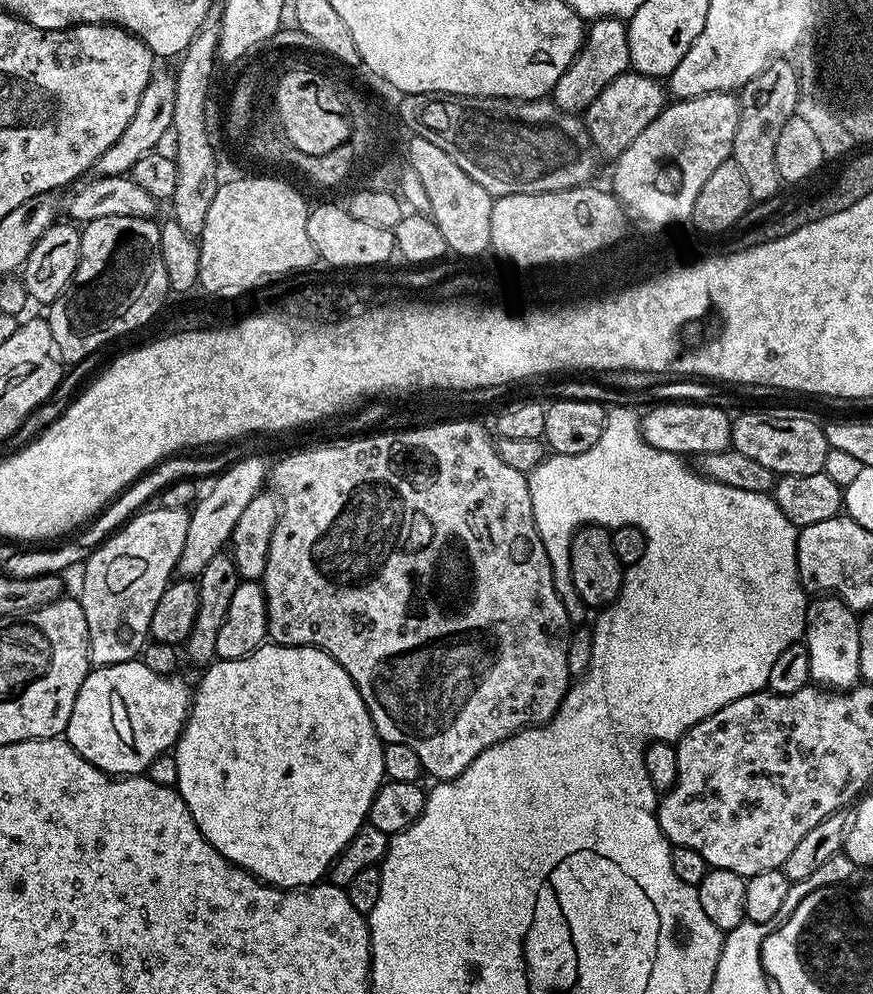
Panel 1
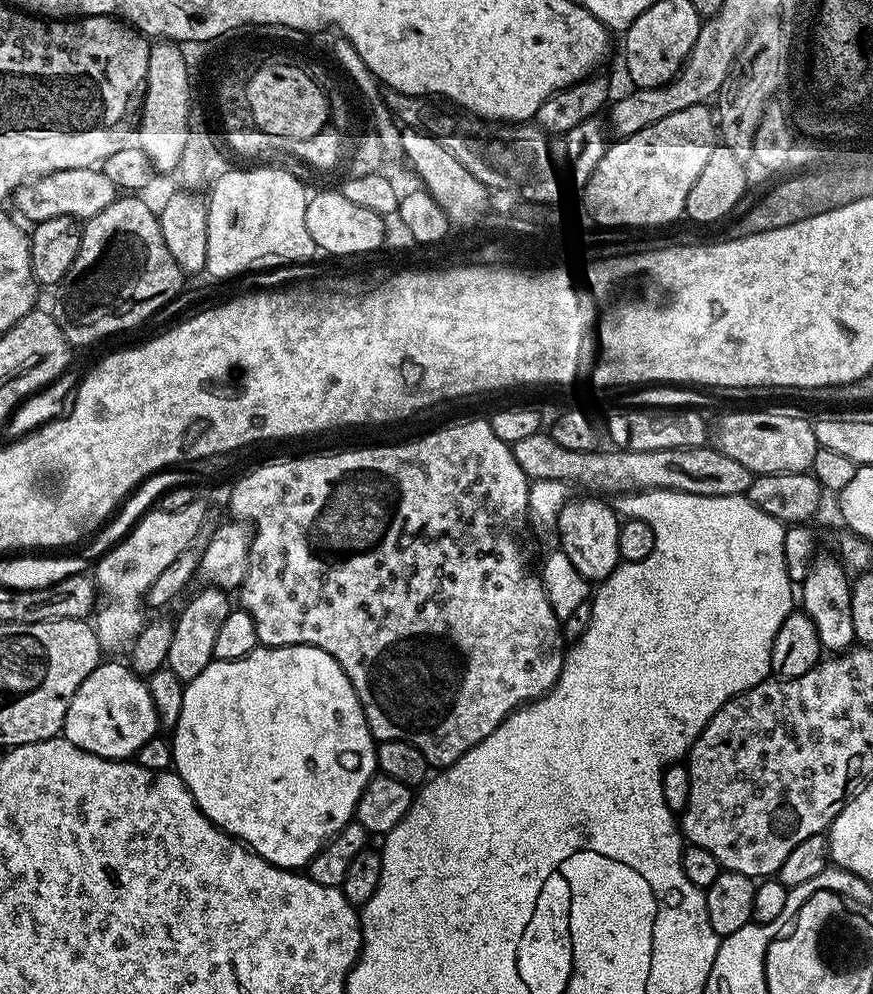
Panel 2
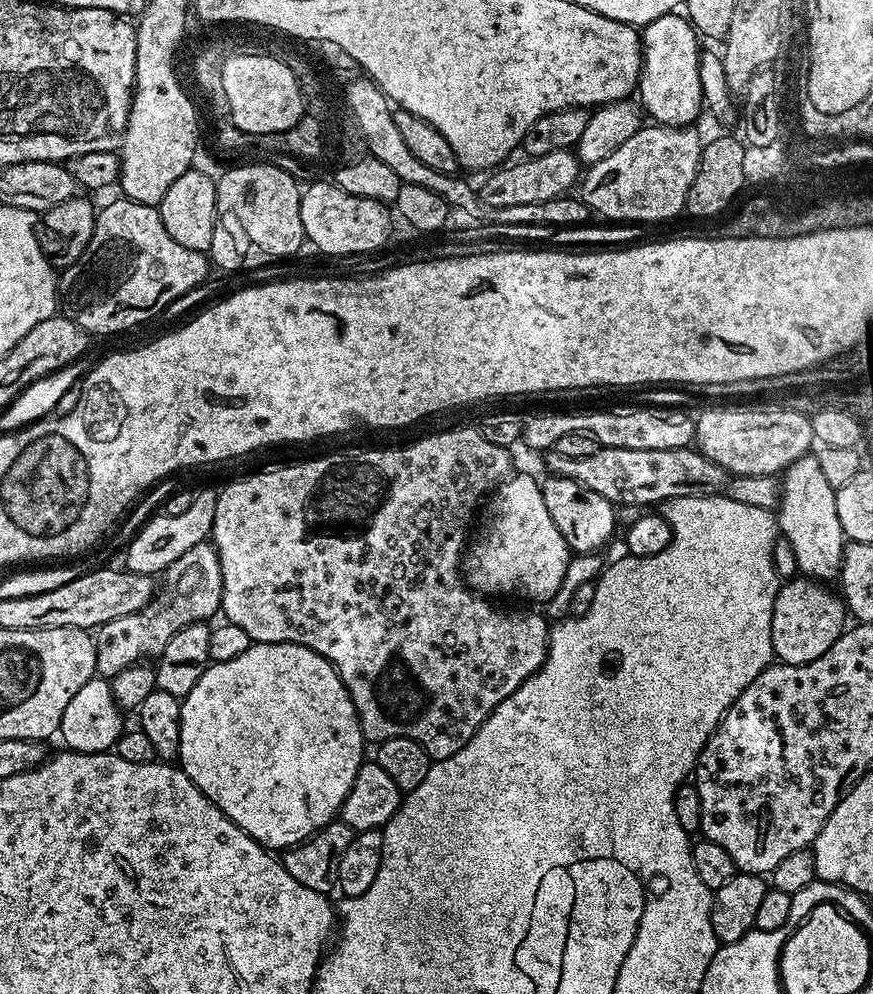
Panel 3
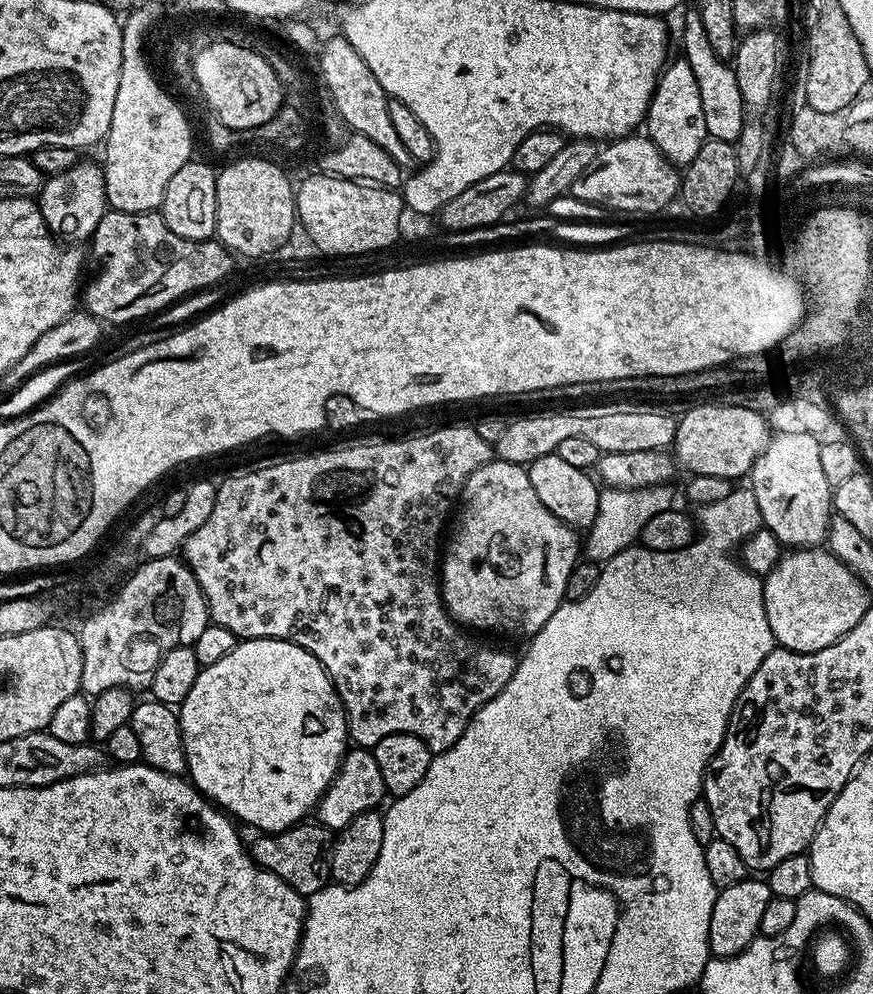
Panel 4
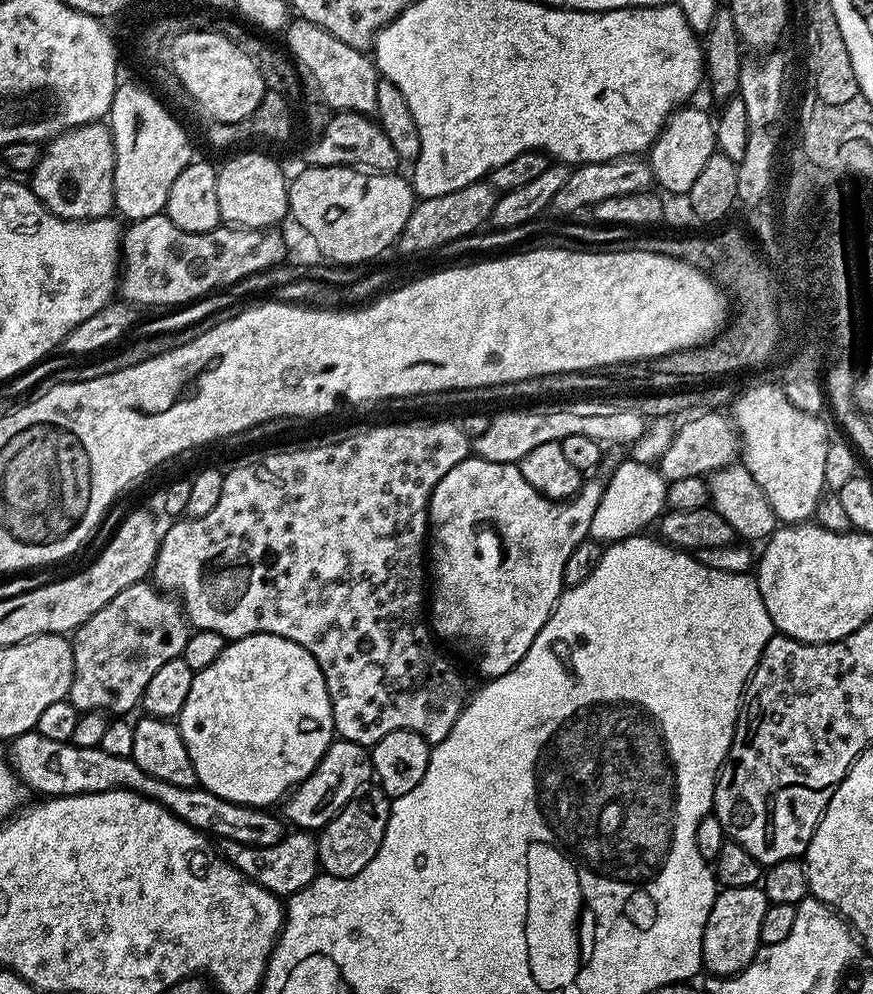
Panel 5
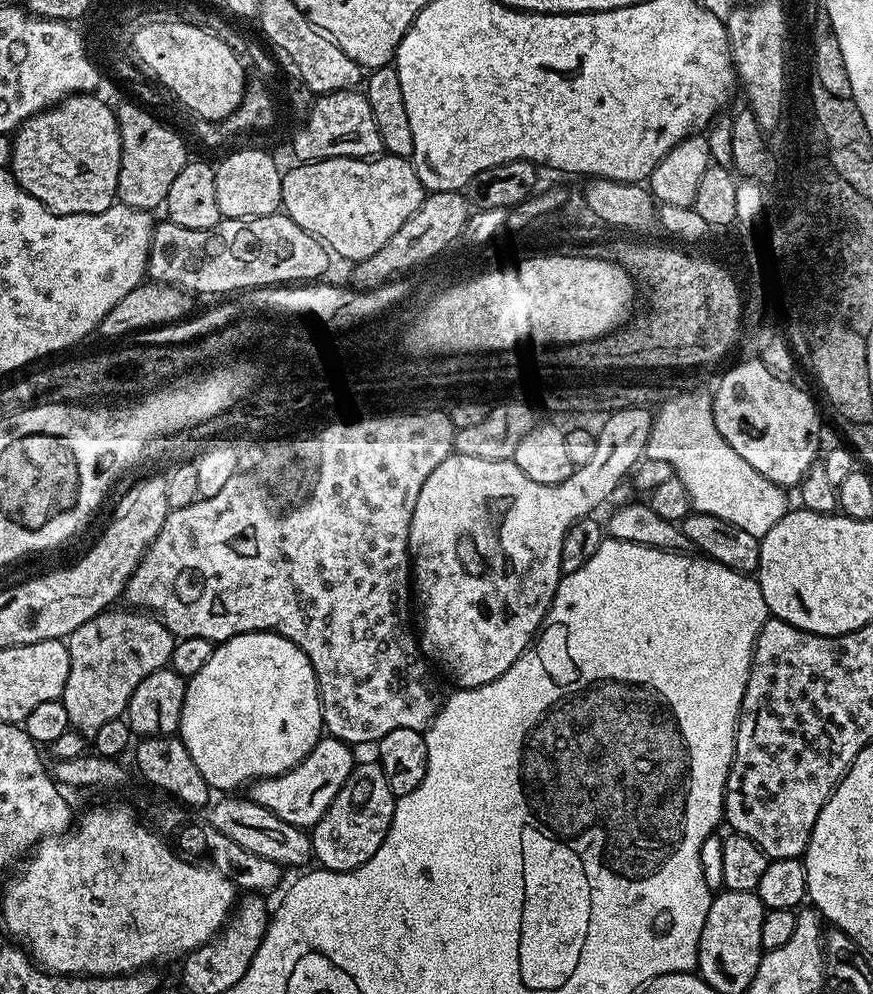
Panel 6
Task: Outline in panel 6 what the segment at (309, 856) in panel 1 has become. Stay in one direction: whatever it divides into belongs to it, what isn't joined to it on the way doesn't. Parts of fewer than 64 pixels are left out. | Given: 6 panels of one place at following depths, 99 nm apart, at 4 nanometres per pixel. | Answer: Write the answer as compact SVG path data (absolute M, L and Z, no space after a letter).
M247 632L217 643L210 654L210 662L206 662L206 666L202 666L202 670L198 670L198 674L187 677L186 683L188 689L184 695L184 709L178 735L186 746L186 750L190 750L190 758L194 758L194 766L198 766L202 778L206 778L209 789L236 790L239 789L236 788L239 784L247 785L259 777L282 774L293 768L298 762L302 762L302 758L306 758L306 754L310 754L310 750L314 750L314 746L320 741L324 728L324 709L312 664L297 644L290 642L277 632Z

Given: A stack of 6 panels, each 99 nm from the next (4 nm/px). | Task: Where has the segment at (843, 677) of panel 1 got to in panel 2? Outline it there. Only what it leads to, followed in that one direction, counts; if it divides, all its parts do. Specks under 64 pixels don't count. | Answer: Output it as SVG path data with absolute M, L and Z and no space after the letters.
M820 554L813 559L812 567L808 569L803 585L799 589L798 600L799 603L800 600L804 603L801 604L802 610L808 615L810 622L814 622L814 630L820 639L821 649L828 654L839 654L853 647L856 635L850 576L843 563L835 555L832 556Z

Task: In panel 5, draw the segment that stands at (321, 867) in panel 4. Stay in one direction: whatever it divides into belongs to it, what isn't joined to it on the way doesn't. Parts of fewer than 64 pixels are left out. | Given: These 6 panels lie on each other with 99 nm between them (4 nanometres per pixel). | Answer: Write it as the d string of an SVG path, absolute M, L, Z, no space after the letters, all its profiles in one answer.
M292 830L278 842L274 842L274 846L246 846L246 842L225 840L222 844L222 855L246 879L253 880L258 886L270 890L278 897L287 898L310 886L310 882L321 871L316 842L317 837L311 831Z

